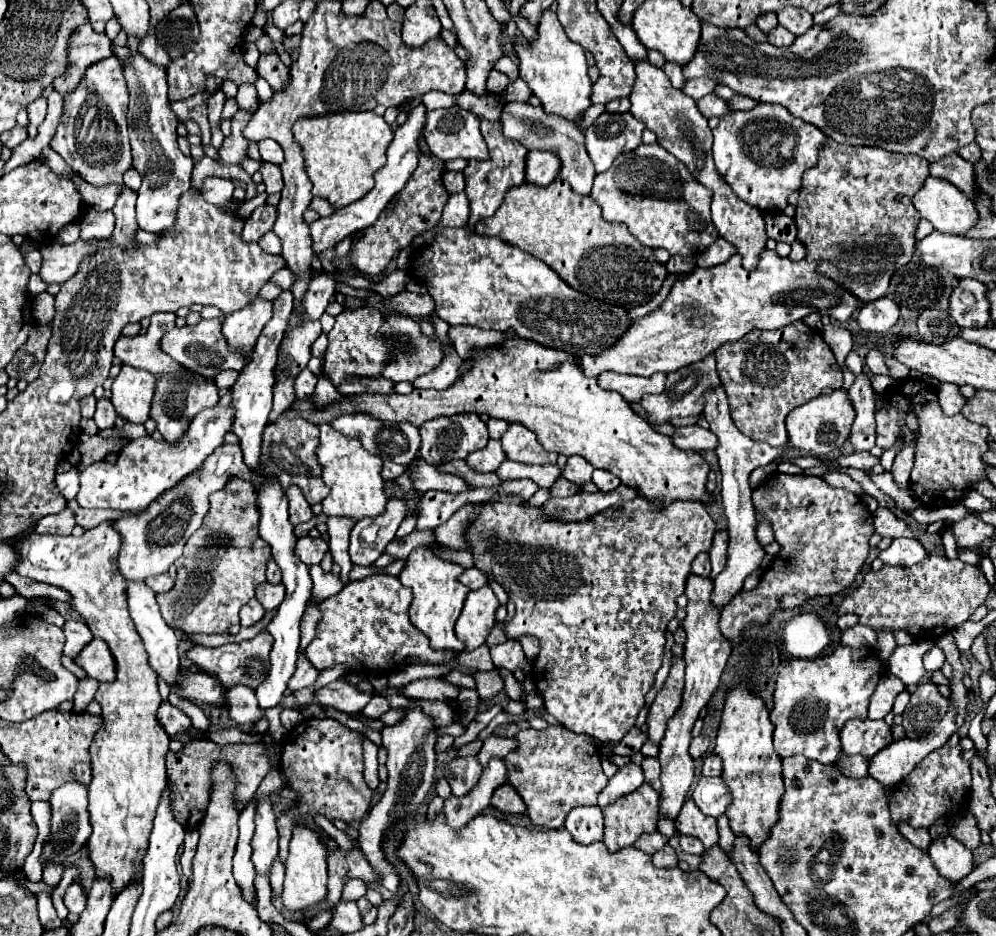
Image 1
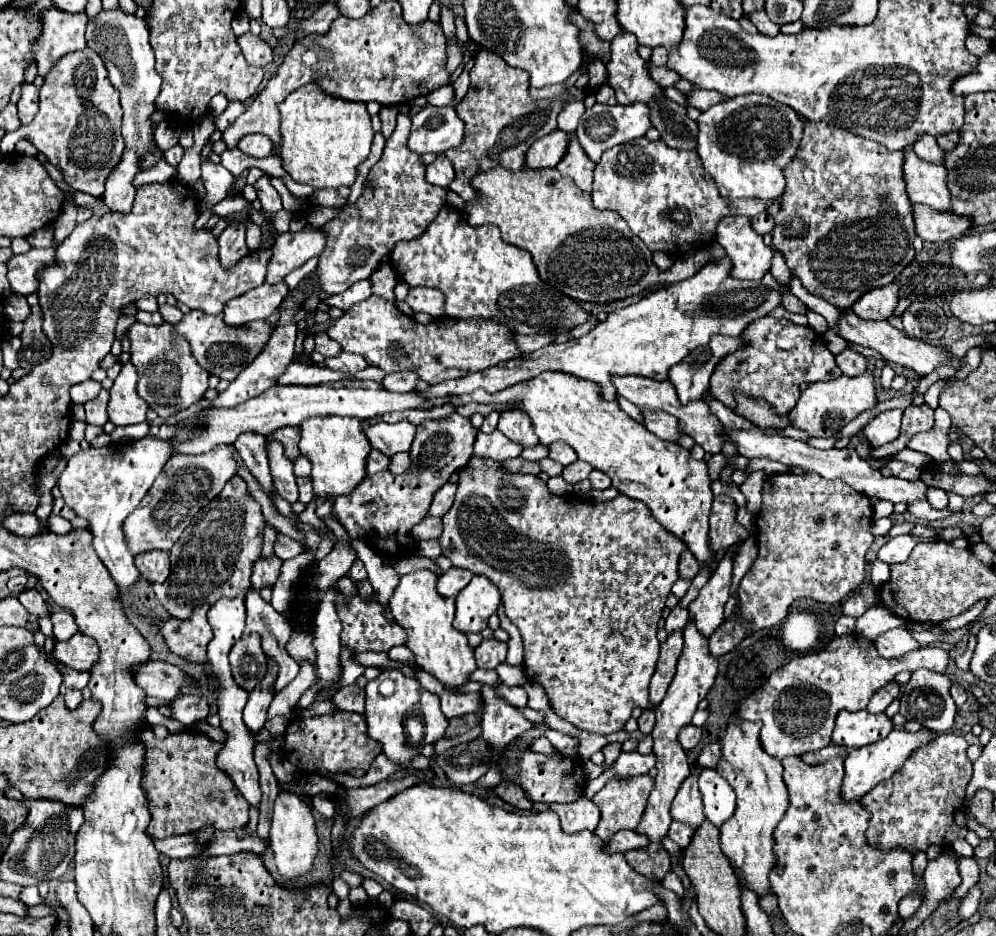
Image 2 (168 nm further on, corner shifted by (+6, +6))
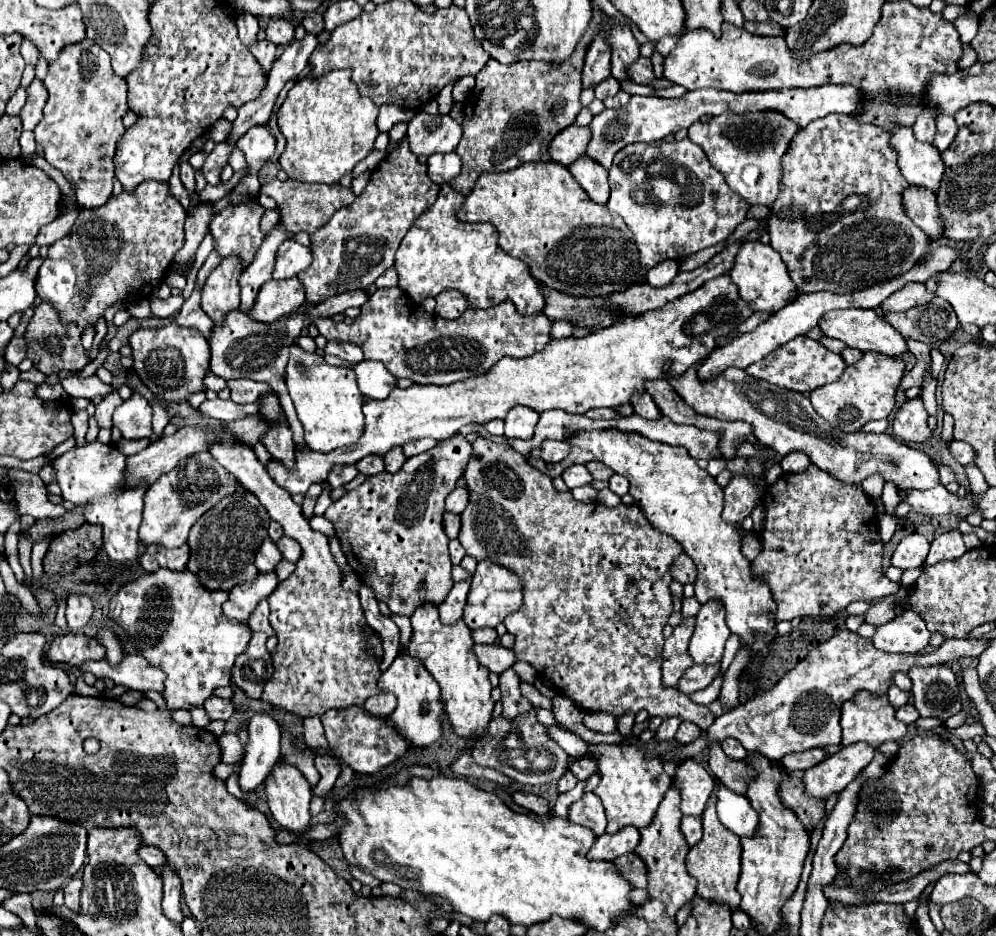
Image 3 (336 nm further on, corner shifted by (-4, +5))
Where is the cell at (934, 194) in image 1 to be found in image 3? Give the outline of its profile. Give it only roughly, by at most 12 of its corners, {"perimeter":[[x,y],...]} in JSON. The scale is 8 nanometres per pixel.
{"perimeter":[[908,127],[890,141],[898,167],[916,187],[938,191],[940,151],[920,143]]}

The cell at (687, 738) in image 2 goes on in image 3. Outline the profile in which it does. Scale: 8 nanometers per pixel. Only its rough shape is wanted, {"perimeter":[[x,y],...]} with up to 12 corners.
{"perimeter":[[684,721],[676,733],[678,743],[692,743],[702,735],[700,727]]}

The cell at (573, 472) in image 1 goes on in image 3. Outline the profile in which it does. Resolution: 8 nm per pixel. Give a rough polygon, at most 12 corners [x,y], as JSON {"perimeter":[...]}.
{"perimeter":[[546,441],[542,459],[558,463],[570,453],[568,441]]}

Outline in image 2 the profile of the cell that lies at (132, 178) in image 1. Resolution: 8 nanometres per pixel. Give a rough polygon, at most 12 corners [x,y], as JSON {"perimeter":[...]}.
{"perimeter":[[164,159],[139,172],[135,188],[148,183],[162,183],[177,177],[177,170]]}

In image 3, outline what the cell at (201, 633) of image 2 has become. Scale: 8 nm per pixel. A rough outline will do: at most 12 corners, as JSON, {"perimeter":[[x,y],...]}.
{"perimeter":[[190,571],[146,573],[110,617],[168,677],[168,709],[231,684],[252,631]]}

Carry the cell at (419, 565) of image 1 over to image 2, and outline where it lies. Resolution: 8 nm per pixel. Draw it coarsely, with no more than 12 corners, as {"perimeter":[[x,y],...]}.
{"perimeter":[[438,576],[400,578],[390,610],[416,664],[458,690],[478,668]]}

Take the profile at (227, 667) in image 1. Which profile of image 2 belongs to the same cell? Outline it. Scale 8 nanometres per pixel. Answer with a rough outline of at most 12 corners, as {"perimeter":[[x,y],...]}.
{"perimeter":[[246,634],[230,650],[230,668],[250,692],[268,672],[258,634]]}

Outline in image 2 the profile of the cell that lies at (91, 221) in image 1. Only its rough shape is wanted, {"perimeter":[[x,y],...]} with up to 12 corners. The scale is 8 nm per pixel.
{"perimeter":[[36,230],[26,239],[33,248],[56,247],[54,230]]}

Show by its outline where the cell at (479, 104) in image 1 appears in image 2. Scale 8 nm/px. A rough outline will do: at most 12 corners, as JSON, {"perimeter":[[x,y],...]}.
{"perimeter":[[452,86],[434,90],[426,98],[432,106],[450,106]]}

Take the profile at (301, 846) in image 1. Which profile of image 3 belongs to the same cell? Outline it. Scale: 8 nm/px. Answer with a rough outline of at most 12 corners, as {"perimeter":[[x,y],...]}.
{"perimeter":[[278,761],[266,797],[280,827],[310,829],[312,787]]}

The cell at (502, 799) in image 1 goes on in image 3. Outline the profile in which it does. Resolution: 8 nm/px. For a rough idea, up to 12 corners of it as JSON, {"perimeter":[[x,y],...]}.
{"perimeter":[[512,793],[520,807],[548,815],[548,803],[534,793]]}

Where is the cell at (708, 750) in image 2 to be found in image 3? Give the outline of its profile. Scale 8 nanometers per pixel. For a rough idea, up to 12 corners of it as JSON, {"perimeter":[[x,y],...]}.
{"perimeter":[[724,739],[722,751],[732,759],[744,759],[746,749],[736,739]]}

